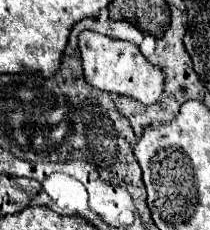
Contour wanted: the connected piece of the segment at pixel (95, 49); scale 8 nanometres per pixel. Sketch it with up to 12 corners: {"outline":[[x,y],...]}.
{"outline":[[78,35],[92,87],[154,105],[166,73],[138,45]]}

